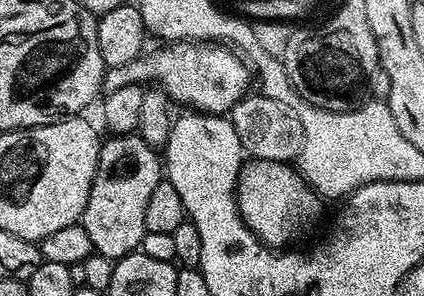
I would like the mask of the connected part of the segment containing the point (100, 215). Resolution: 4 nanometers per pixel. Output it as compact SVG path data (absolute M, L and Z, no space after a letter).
M114 134L111 140L103 139L98 150L98 165L92 178L92 190L82 211L80 225L88 232L91 246L97 255L116 261L130 252L141 249L142 239L147 232L144 226L144 210L152 190L164 179L164 164L159 153L144 138L137 134Z

